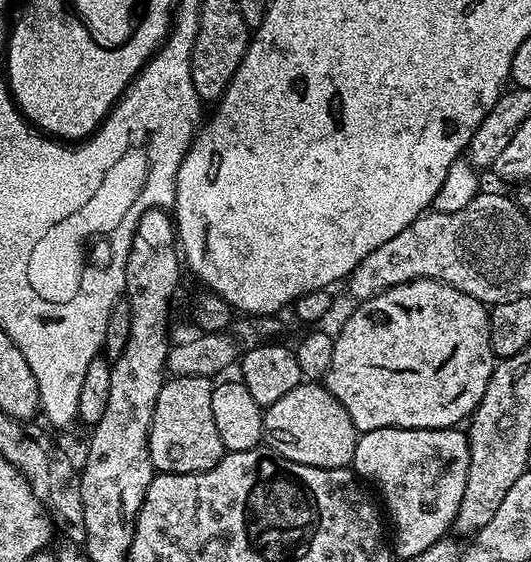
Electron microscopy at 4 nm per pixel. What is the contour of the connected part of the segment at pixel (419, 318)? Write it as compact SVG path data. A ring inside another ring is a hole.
M419 277L416 281L406 281L400 285L389 287L367 301L358 302L356 309L347 317L347 322L334 334L333 359L329 363L329 371L322 377L322 384L327 386L337 403L349 411L349 419L353 419L353 427L359 433L368 433L378 429L454 429L466 422L475 409L483 402L485 387L489 383L489 375L496 367L497 358L491 352L489 339L488 306L473 299L473 295L465 295L465 291L457 291L457 287L445 284L444 281L430 281L428 277Z

